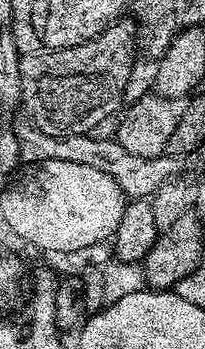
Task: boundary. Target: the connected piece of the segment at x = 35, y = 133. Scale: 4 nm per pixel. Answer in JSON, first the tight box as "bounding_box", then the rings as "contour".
{"bounding_box":[17,123,183,199],"contour":[[[27,123],[23,129],[17,130],[18,140],[23,146],[32,148],[38,152],[39,158],[45,159],[64,159],[72,163],[84,163],[88,167],[96,167],[96,171],[104,171],[104,175],[112,175],[122,192],[130,199],[146,199],[155,194],[162,184],[168,183],[169,180],[177,178],[183,171],[182,165],[176,158],[171,155],[161,157],[141,157],[128,151],[117,139],[110,141],[106,137],[94,137],[98,135],[72,135],[71,137],[53,137],[43,133],[41,129],[33,124]]]}

